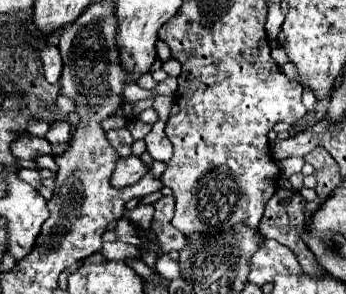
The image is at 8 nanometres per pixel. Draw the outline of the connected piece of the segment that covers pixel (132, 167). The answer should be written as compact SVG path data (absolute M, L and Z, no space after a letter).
M136 155L120 159L120 161L116 161L116 169L114 169L112 177L110 177L110 185L118 187L118 189L122 189L126 185L134 185L136 181L140 181L140 177L146 171L148 171L146 165Z

